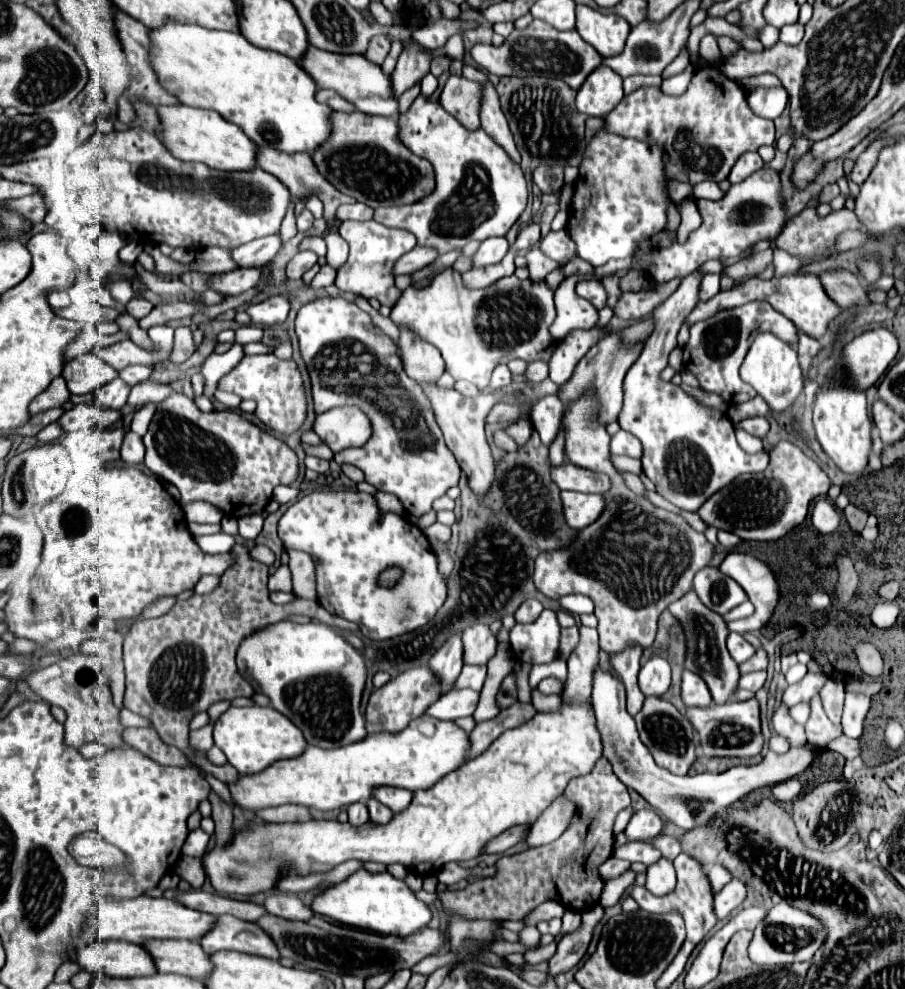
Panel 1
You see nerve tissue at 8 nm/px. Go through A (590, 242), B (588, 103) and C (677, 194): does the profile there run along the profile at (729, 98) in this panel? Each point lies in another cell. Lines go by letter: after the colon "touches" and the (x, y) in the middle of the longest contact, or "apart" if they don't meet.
A: touches (643, 140)
B: touches (616, 106)
C: touches (683, 181)

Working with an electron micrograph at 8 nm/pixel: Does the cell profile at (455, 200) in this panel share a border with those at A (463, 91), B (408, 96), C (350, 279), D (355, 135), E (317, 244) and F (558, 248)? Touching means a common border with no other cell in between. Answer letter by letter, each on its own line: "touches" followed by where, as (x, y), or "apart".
A: touches (456, 118)
B: touches (410, 104)
C: touches (397, 228)
D: touches (417, 156)
E: apart
F: apart

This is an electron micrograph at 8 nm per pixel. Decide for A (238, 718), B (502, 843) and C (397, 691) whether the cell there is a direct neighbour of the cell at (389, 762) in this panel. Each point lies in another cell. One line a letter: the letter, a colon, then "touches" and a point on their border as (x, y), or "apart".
A: touches (274, 762)
B: apart
C: touches (399, 729)

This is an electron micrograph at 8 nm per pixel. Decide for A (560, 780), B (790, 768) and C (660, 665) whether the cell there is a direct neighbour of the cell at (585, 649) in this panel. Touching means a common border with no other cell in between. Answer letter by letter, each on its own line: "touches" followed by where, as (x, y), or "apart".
A: touches (575, 703)
B: touches (592, 683)
C: apart

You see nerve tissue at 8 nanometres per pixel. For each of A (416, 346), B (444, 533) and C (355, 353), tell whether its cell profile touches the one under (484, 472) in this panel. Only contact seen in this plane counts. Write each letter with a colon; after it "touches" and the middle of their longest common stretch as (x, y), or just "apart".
A: touches (428, 380)
B: apart
C: touches (440, 428)

